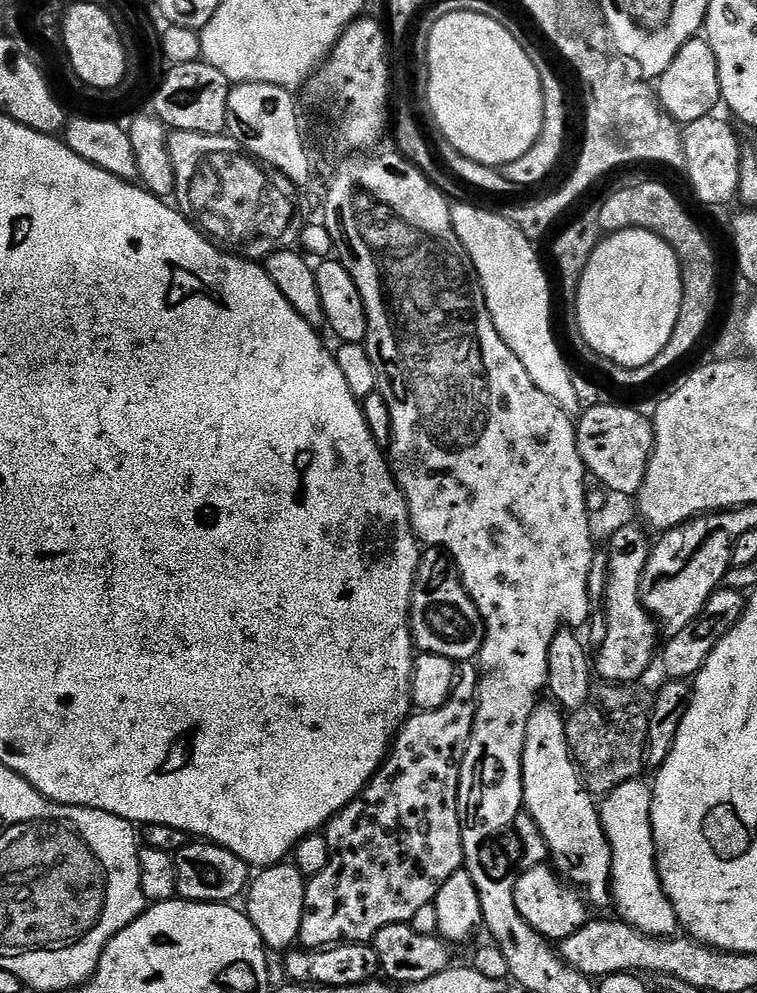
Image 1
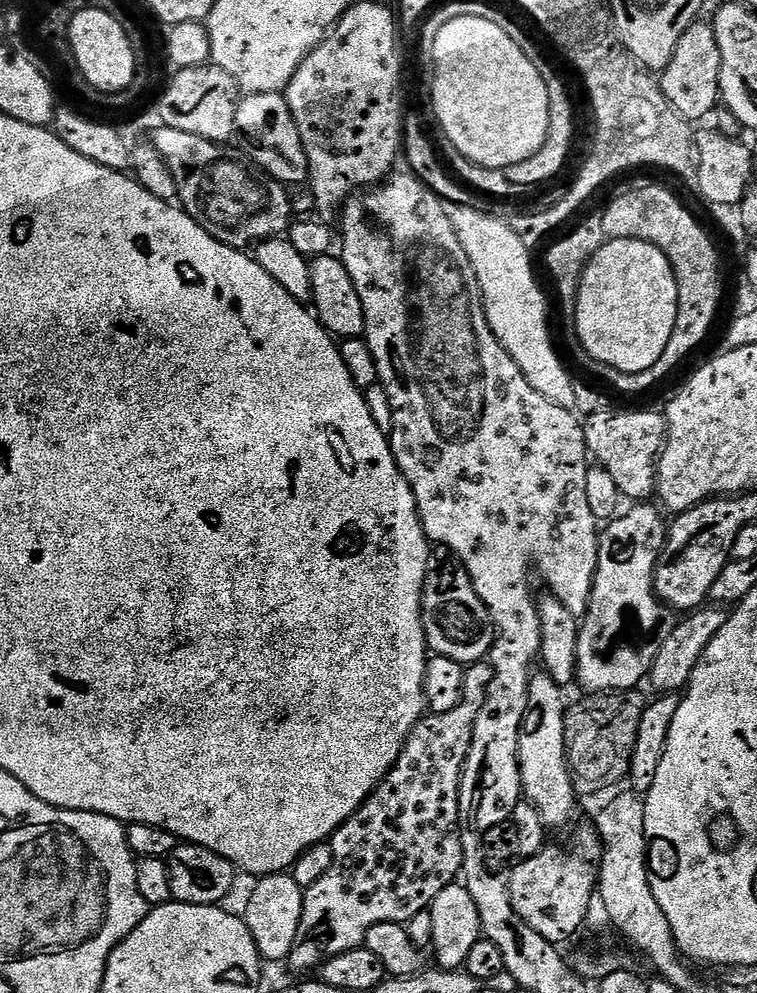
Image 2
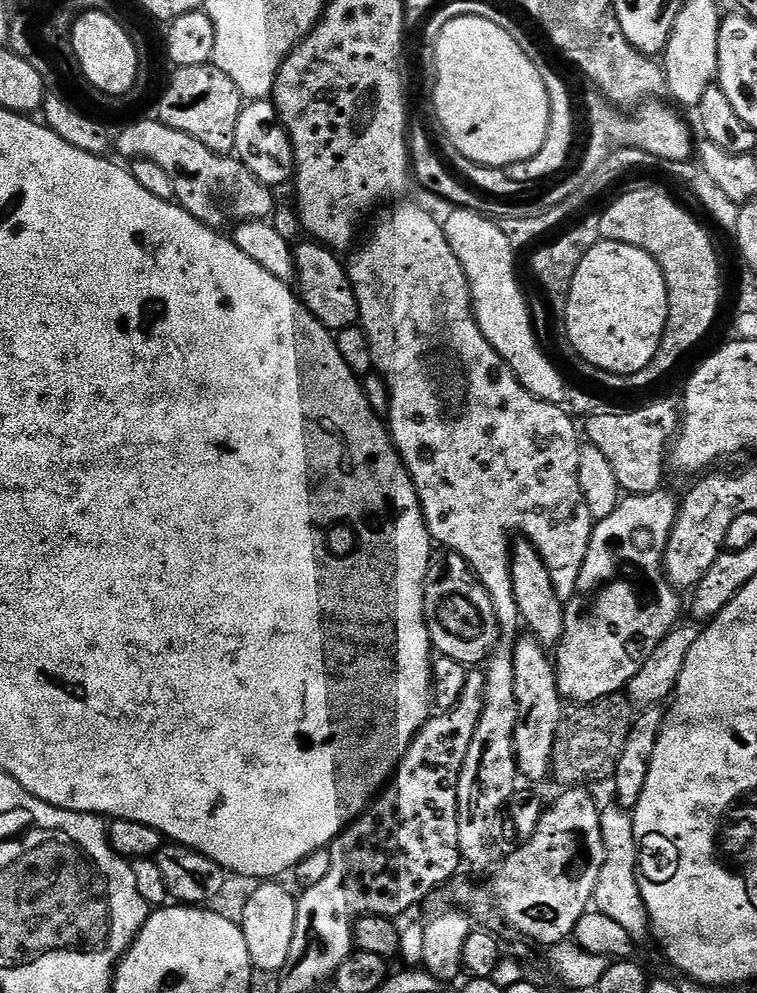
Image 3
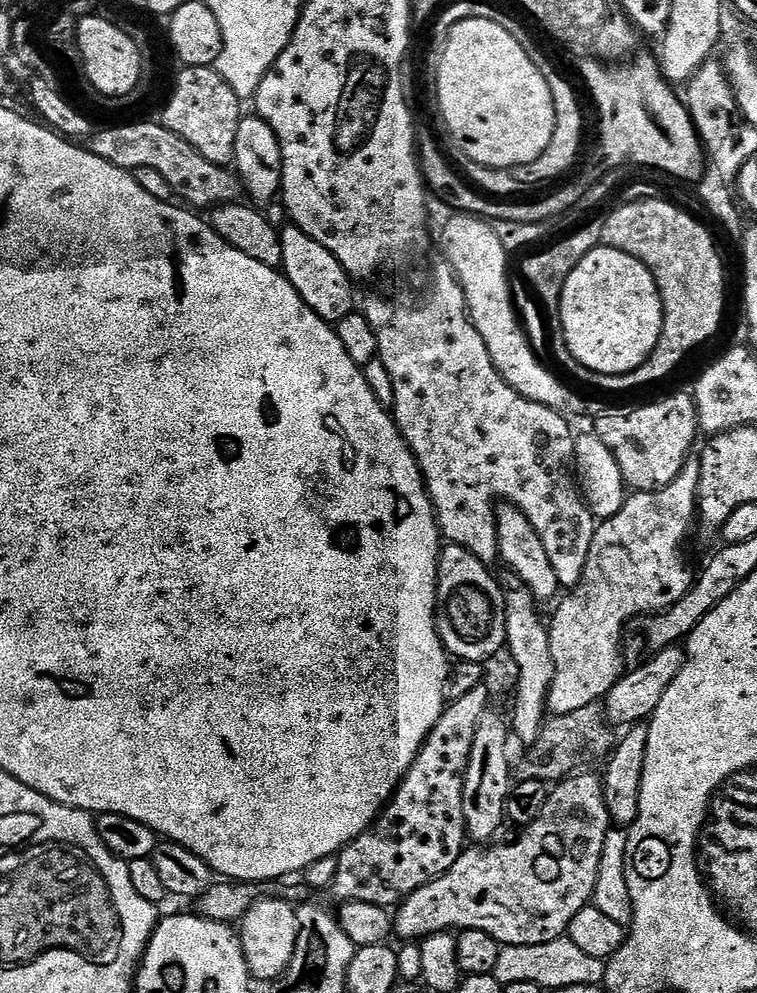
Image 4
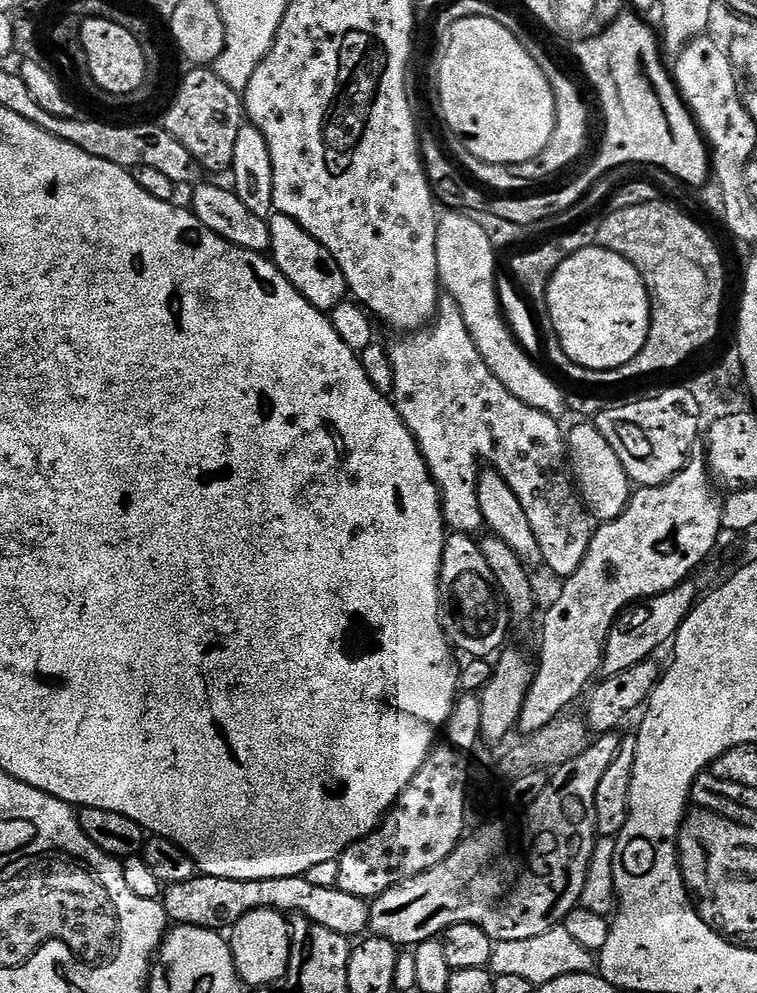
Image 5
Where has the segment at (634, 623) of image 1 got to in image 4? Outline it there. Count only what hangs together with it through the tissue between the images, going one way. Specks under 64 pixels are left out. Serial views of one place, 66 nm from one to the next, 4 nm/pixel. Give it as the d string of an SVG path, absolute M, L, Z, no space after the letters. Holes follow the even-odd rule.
M696 458L689 459L678 478L674 478L674 482L653 492L633 491L622 508L597 527L590 554L586 558L584 577L565 595L568 597L564 601L561 599L555 605L556 613L552 620L550 616L548 624L550 654L554 656L556 667L548 695L548 712L552 716L570 714L574 710L582 710L582 706L603 701L626 668L622 637L625 635L624 627L627 626L628 619L630 624L633 618L663 614L692 589L694 576L688 573L688 568L684 565L684 539L687 538L692 524L694 528L698 520L696 487L699 481L700 461Z

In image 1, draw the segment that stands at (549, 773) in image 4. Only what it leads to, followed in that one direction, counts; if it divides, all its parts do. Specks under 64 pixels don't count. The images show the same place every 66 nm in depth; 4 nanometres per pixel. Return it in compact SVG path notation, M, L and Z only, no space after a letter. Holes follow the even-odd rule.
M612 682L601 690L593 691L589 696L588 701L578 709L578 711L571 713L567 717L566 723L568 726L568 747L572 749L572 759L576 761L576 766L580 770L581 776L584 778L584 787L589 792L595 794L597 797L603 798L608 793L614 791L618 786L622 786L622 782L630 782L637 779L641 775L640 771L645 771L646 765L644 762L644 751L648 745L648 727L650 726L650 714L652 713L652 701L654 699L653 693L647 692L644 688L639 688L641 685L636 682Z

